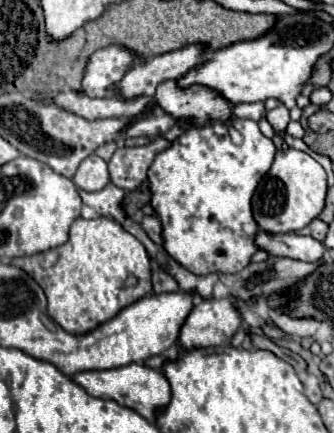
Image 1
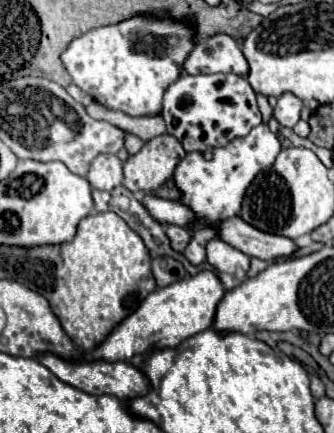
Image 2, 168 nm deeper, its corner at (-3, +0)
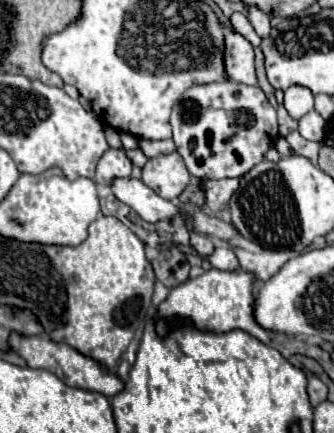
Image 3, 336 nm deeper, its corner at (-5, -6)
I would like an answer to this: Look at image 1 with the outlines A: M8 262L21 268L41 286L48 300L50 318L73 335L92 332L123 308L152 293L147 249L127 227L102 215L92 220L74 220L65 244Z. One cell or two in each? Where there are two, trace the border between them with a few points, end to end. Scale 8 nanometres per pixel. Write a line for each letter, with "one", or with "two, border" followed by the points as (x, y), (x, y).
A: one

